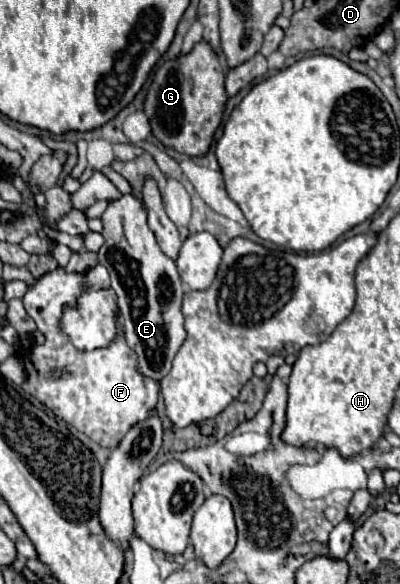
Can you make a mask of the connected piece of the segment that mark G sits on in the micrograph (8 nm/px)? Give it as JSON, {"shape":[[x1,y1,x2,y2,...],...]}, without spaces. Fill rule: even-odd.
{"shape":[[200,40,188,54,160,60,154,66,154,78,144,98,144,114,154,138,158,138,166,148,186,156,202,156,208,152,228,100,224,90,224,66,220,62,222,60,212,46]]}

